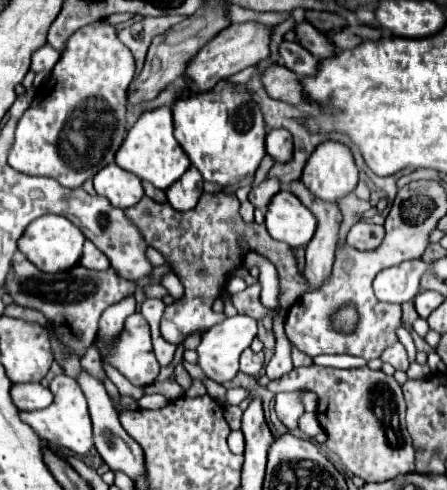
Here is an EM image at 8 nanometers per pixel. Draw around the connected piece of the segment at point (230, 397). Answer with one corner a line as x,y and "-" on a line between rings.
243,388
229,389
226,393
226,405
239,405
248,395
249,392

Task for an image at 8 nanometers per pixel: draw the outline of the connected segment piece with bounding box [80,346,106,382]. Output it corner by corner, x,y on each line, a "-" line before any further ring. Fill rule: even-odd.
90,346
90,348
88,348
88,352
82,356
80,364
82,364
82,370
86,370
88,374
92,374
96,380
104,382
106,372
104,372
104,368
102,368
102,362
100,362
100,356
98,356
96,346

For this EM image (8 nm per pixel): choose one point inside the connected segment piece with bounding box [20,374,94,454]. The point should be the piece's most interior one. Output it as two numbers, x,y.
66,422

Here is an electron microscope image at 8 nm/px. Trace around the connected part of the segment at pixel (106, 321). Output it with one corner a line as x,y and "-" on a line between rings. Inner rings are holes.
134,296
124,298
122,302
116,302
112,306
108,306
108,310
104,310
104,314
100,316
100,336
104,340
112,340
124,326
124,320
136,310
136,302

